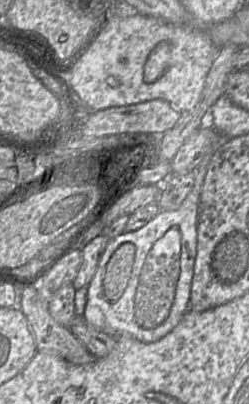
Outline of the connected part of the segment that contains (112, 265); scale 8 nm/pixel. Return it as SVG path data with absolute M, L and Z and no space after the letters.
M124 244L112 256L103 282L103 296L109 303L118 301L123 295L135 260L135 246Z

